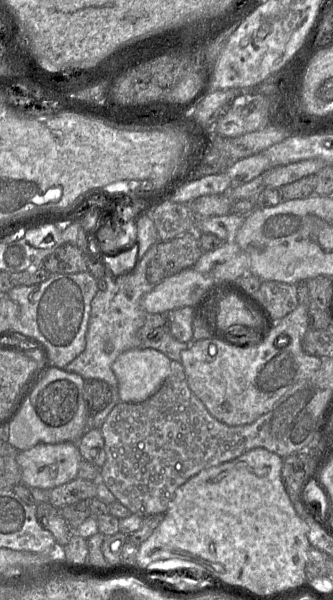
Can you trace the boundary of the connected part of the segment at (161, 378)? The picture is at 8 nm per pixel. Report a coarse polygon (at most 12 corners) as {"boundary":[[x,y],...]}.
{"boundary":[[153,348],[121,353],[112,364],[120,401],[140,403],[169,376]]}

